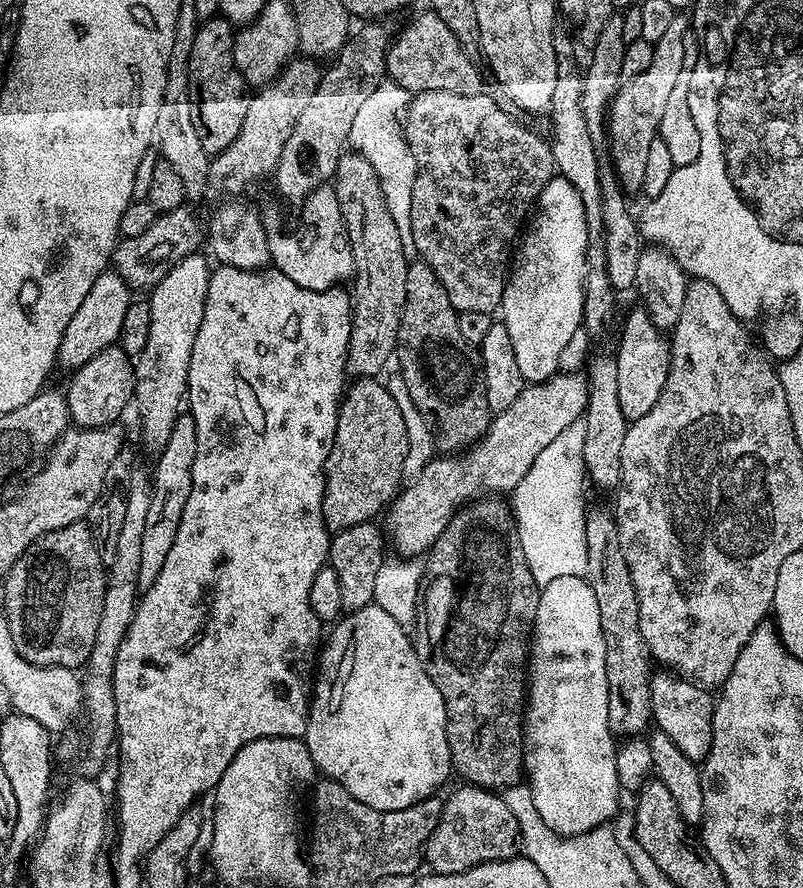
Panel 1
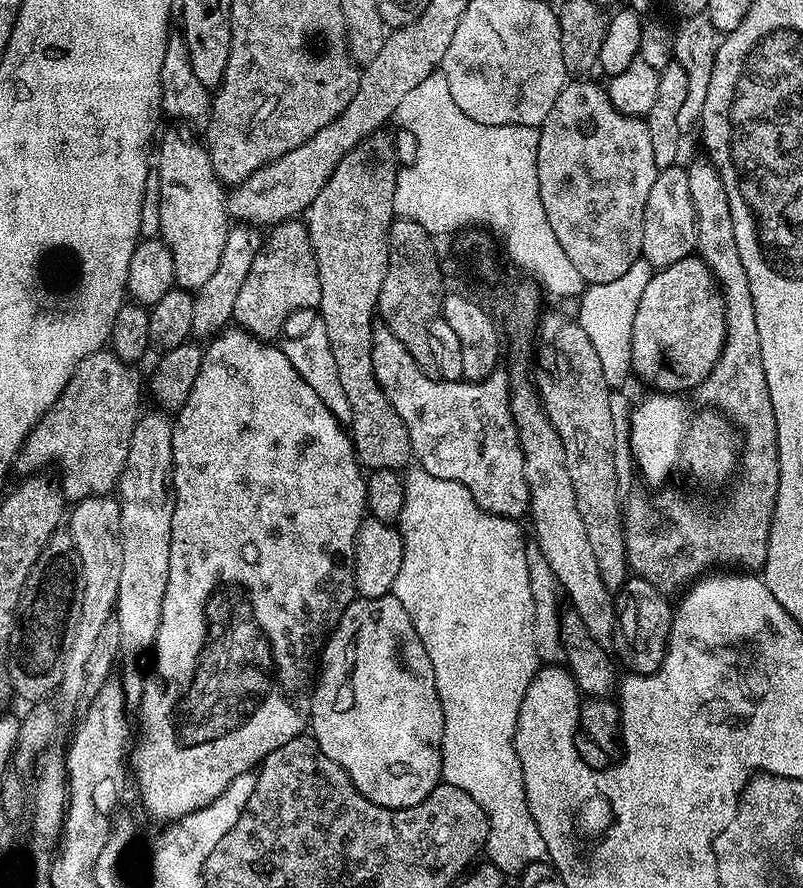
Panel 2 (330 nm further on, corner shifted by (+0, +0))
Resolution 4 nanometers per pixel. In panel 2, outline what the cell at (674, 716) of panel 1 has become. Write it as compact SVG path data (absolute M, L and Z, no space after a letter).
M629 575L618 590L614 603L616 606L616 623L614 636L616 644L615 655L620 655L619 663L625 664L629 673L650 674L657 672L664 661L668 650L668 635L672 625L673 605L668 605L669 597L660 589L646 582L640 576Z

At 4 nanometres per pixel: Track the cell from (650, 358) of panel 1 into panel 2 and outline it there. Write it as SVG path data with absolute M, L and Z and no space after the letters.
M688 255L672 265L653 271L639 299L633 326L632 372L636 380L645 380L649 389L669 394L688 394L691 388L692 391L699 389L710 370L714 370L714 362L718 362L722 354L725 338L726 310L720 285L699 255Z

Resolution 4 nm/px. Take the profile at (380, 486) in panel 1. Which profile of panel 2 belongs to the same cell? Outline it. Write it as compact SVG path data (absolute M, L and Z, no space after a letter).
M373 132L358 142L338 162L334 174L330 174L306 213L308 237L322 286L318 320L326 326L326 338L330 338L334 362L338 362L342 390L350 398L350 435L356 447L356 459L368 470L404 470L414 460L410 434L374 374L372 353L372 329L378 320L376 303L388 265L388 231L396 216L394 186L398 163L396 148L386 133Z

